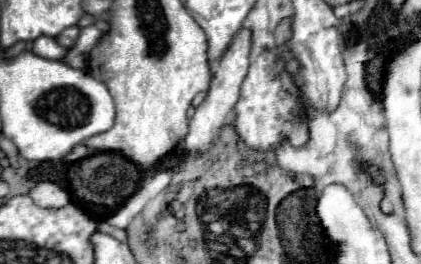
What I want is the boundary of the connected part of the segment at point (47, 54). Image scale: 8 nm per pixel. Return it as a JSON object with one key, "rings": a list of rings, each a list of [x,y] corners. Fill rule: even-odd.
{"rings":[[[37,37],[33,41],[33,49],[31,49],[35,55],[41,55],[45,59],[61,59],[67,49],[61,47],[53,37]]]}

